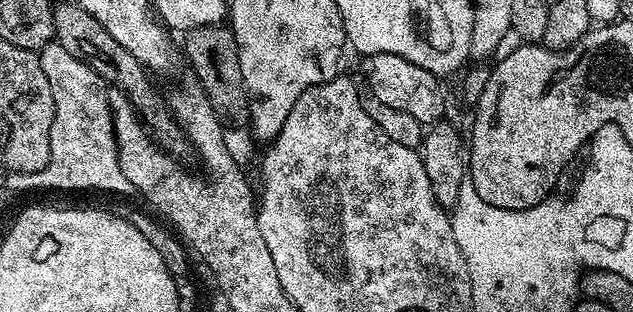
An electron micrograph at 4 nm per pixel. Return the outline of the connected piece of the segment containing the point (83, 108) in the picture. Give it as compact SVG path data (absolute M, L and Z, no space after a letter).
M57 43L38 50L38 55L41 71L45 71L45 79L49 79L49 87L53 91L55 118L49 131L49 163L41 171L31 173L31 181L27 181L27 185L33 185L37 191L53 191L57 185L111 185L108 194L130 194L131 184L119 166L119 146L115 144L115 122L111 116L112 98L93 99L91 93L95 89L91 89L91 83L75 83L75 65L79 60Z

